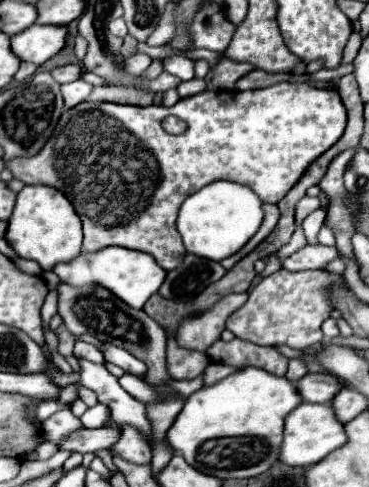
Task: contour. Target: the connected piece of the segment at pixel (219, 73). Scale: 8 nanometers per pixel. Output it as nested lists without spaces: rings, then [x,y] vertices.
[[[223,57],[221,63],[213,69],[213,85],[215,85],[217,89],[235,89],[235,83],[237,83],[243,75],[247,75],[247,73],[251,73],[251,71],[255,71],[255,69],[257,69],[257,67],[253,67],[253,65],[233,63],[233,61],[229,61],[227,57]]]

